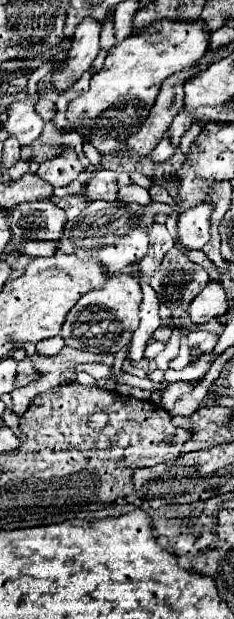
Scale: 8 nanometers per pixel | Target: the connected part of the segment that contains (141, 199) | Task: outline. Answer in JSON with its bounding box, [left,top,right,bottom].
[118,184,150,204]

